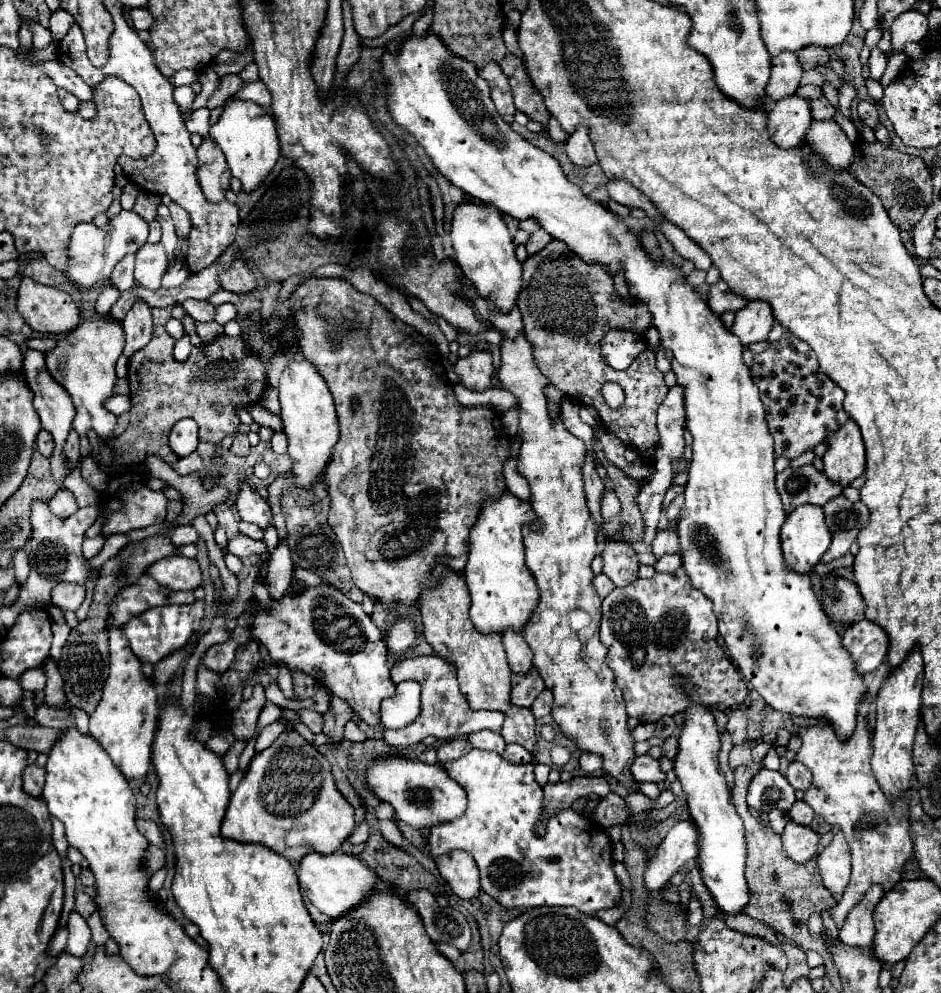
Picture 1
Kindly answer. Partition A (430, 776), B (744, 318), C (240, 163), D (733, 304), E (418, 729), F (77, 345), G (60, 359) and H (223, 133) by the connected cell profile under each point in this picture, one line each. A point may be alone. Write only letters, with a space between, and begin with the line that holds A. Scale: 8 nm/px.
A
B
C H
D
E
F G

